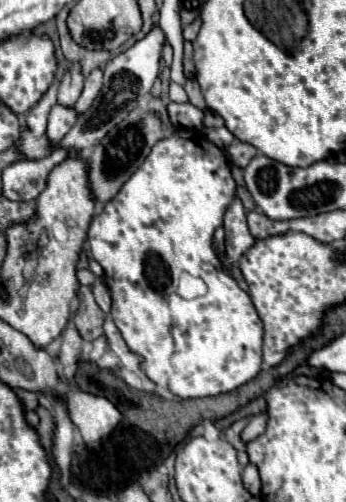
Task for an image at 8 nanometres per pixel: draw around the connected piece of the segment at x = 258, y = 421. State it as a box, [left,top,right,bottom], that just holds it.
[241,412,267,442]

